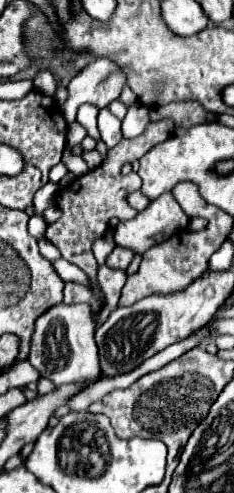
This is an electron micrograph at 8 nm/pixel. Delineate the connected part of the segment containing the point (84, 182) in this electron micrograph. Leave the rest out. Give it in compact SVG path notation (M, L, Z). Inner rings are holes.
M169 118L159 120L159 122L151 122L141 136L133 138L135 144L127 144L125 140L121 140L117 146L113 146L107 152L107 158L103 160L103 164L99 168L87 172L81 178L75 178L75 182L71 182L65 190L61 190L57 194L57 206L63 210L63 216L57 222L47 226L45 236L49 242L53 242L59 248L61 256L65 260L69 260L71 264L79 266L91 278L93 284L95 284L95 272L97 272L97 260L95 260L93 250L91 250L93 242L105 234L111 218L129 220L129 218L139 214L135 208L129 206L127 196L141 188L141 178L137 172L121 174L122 166L126 163L131 164L133 160L139 160L145 152L149 152L149 148L167 140L173 134L173 128L175 128L175 124ZM135 146L137 146L137 152L135 152Z

